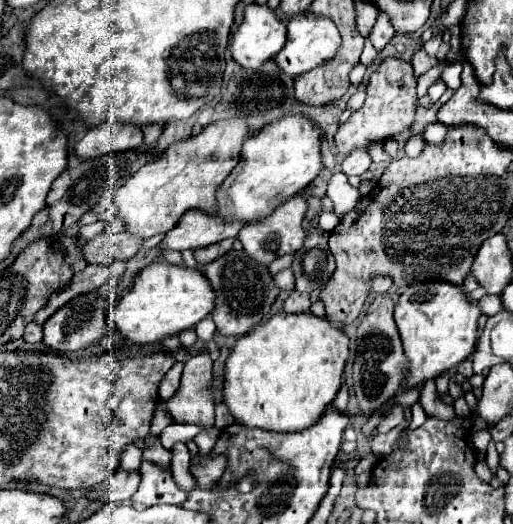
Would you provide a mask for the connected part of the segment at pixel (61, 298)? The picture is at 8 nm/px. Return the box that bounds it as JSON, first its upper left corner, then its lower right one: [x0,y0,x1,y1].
[35,261,127,325]

